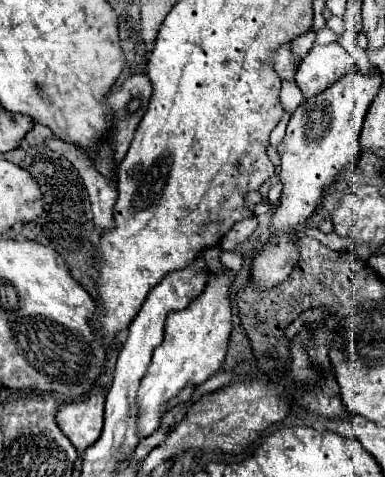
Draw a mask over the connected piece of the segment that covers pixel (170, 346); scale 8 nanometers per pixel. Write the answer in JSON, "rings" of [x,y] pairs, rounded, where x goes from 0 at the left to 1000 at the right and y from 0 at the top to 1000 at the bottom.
{"rings":[[[577,562],[566,574],[540,570],[540,591],[525,616],[509,621],[478,650],[452,650],[436,658],[426,683],[426,717],[405,725],[384,784],[374,788],[358,818],[364,918],[410,901],[416,876],[431,864],[431,843],[447,839],[483,805],[519,809],[571,776],[603,692],[597,604],[608,583],[613,574],[597,562]]]}

